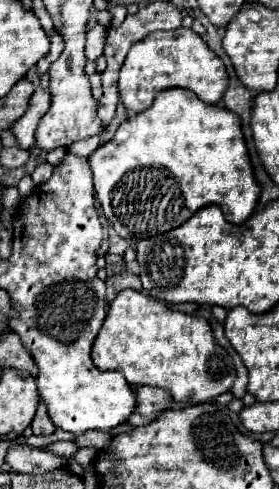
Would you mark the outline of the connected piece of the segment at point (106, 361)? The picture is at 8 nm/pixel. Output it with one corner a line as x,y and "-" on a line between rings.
122,290
116,300
110,304
108,316
94,340
92,346
92,360
100,370
118,370
124,374
128,384
132,386
156,386
166,388
170,396
174,396
174,402
212,402
220,394
230,392
234,380
236,380
236,368
232,362
232,356
216,344
212,338
210,324
204,318
194,318
184,312
174,312
166,306
166,302
154,300
144,296
136,290

